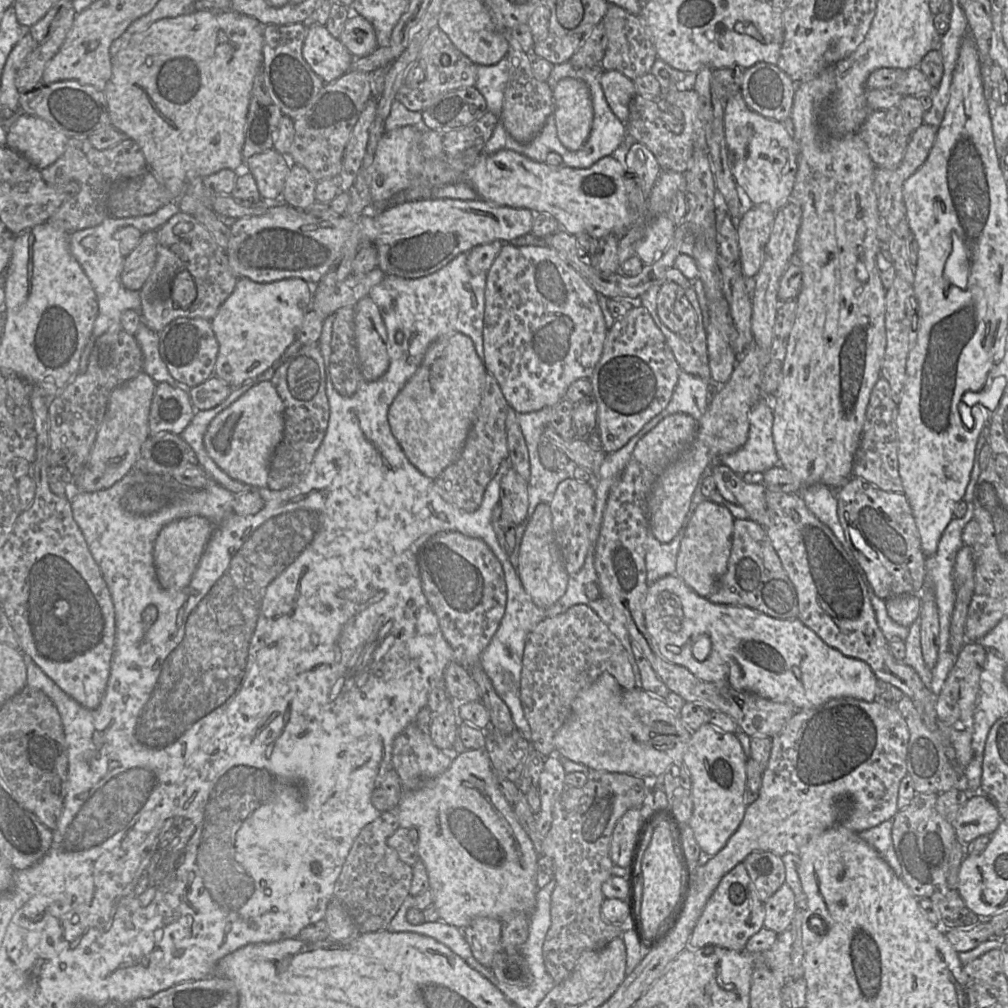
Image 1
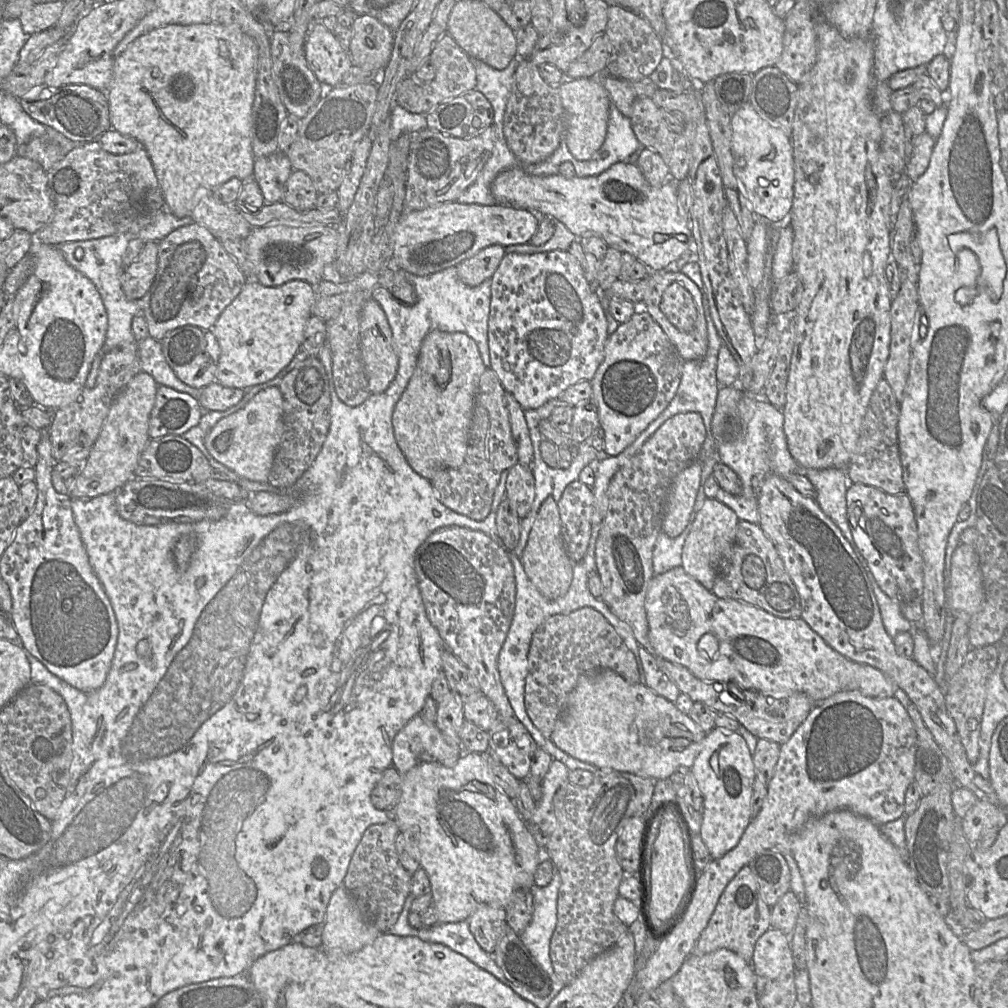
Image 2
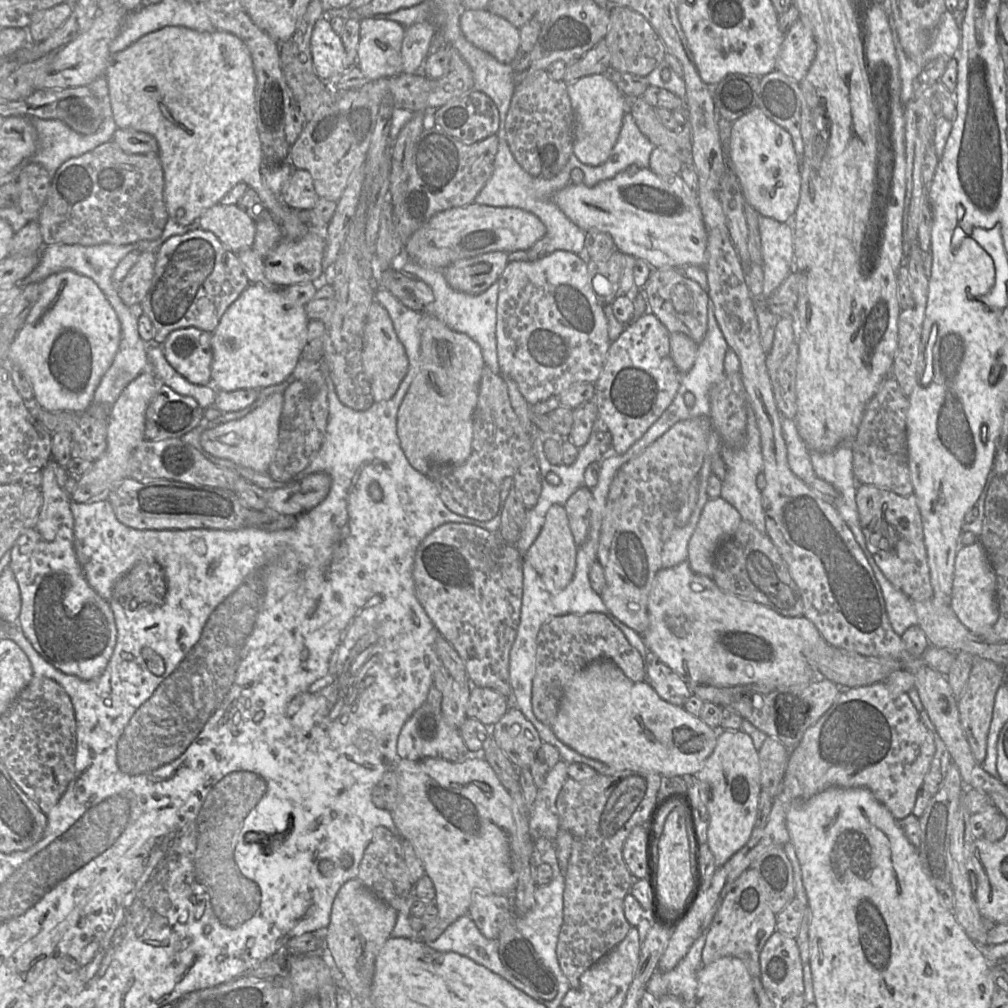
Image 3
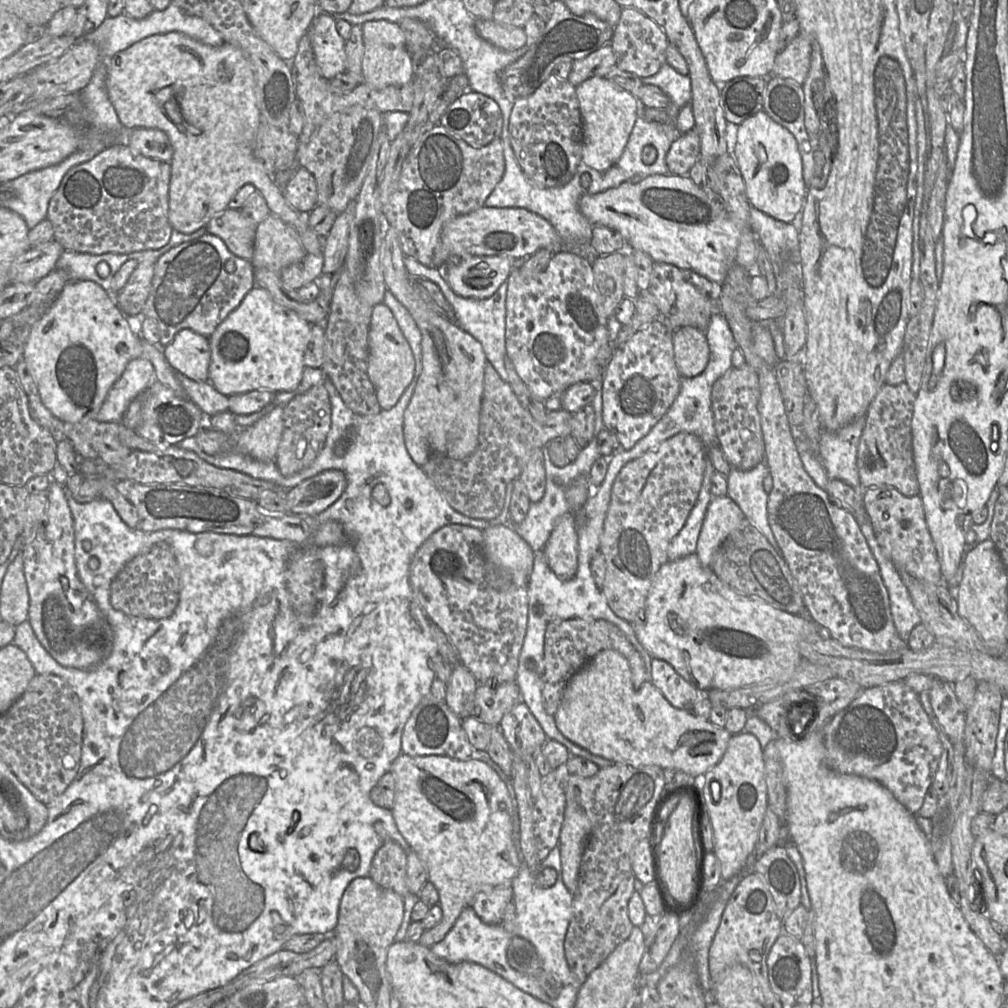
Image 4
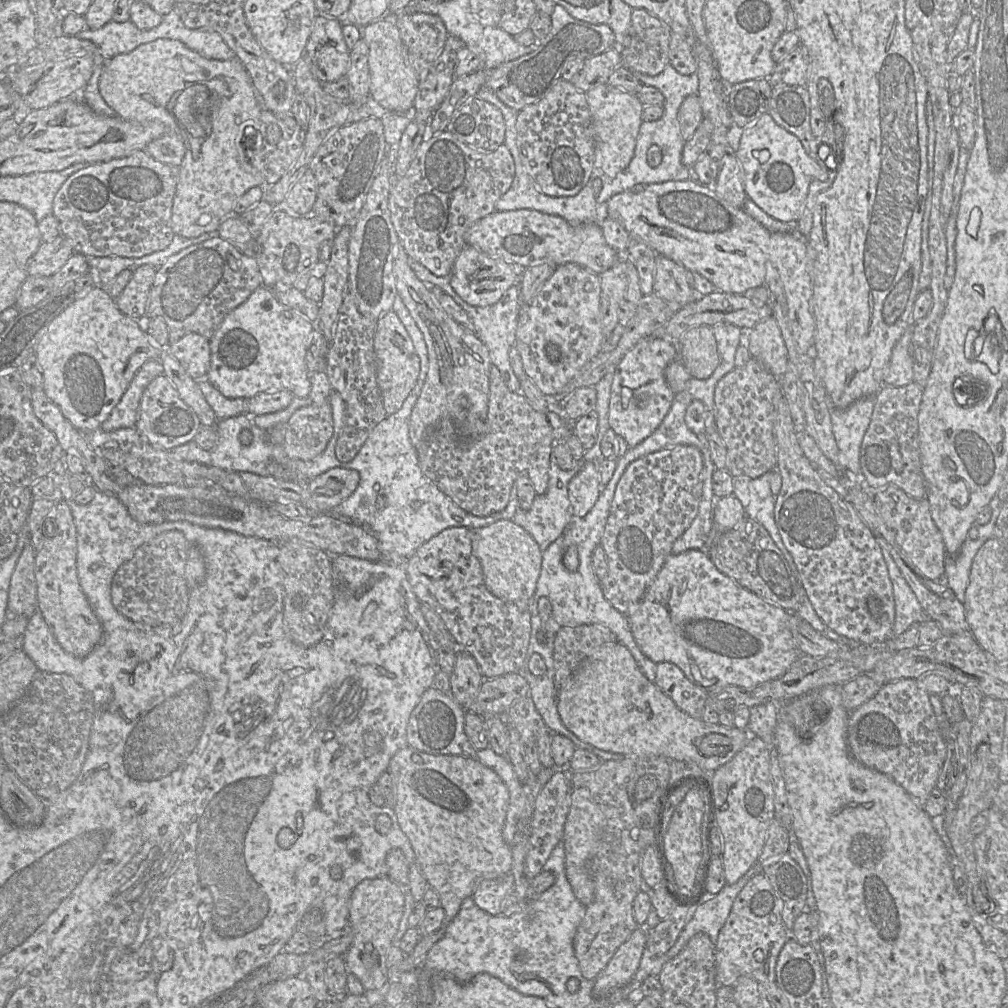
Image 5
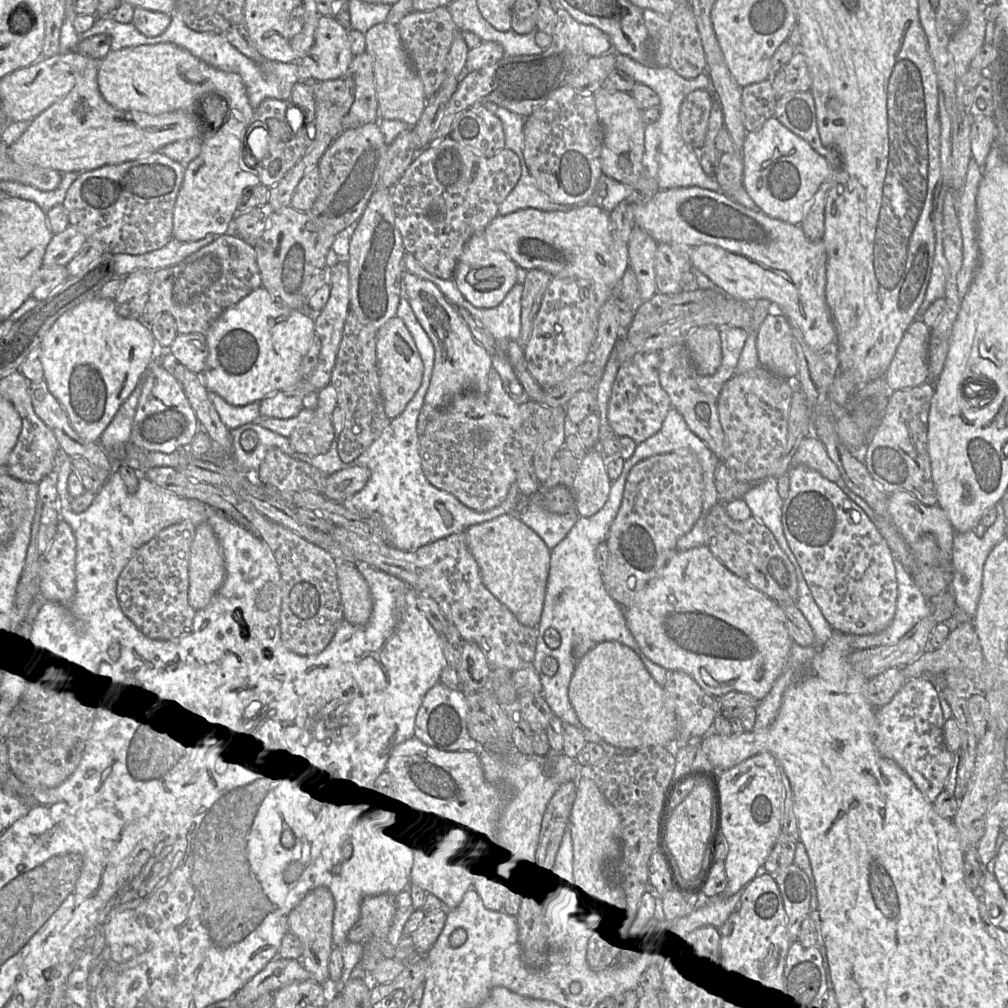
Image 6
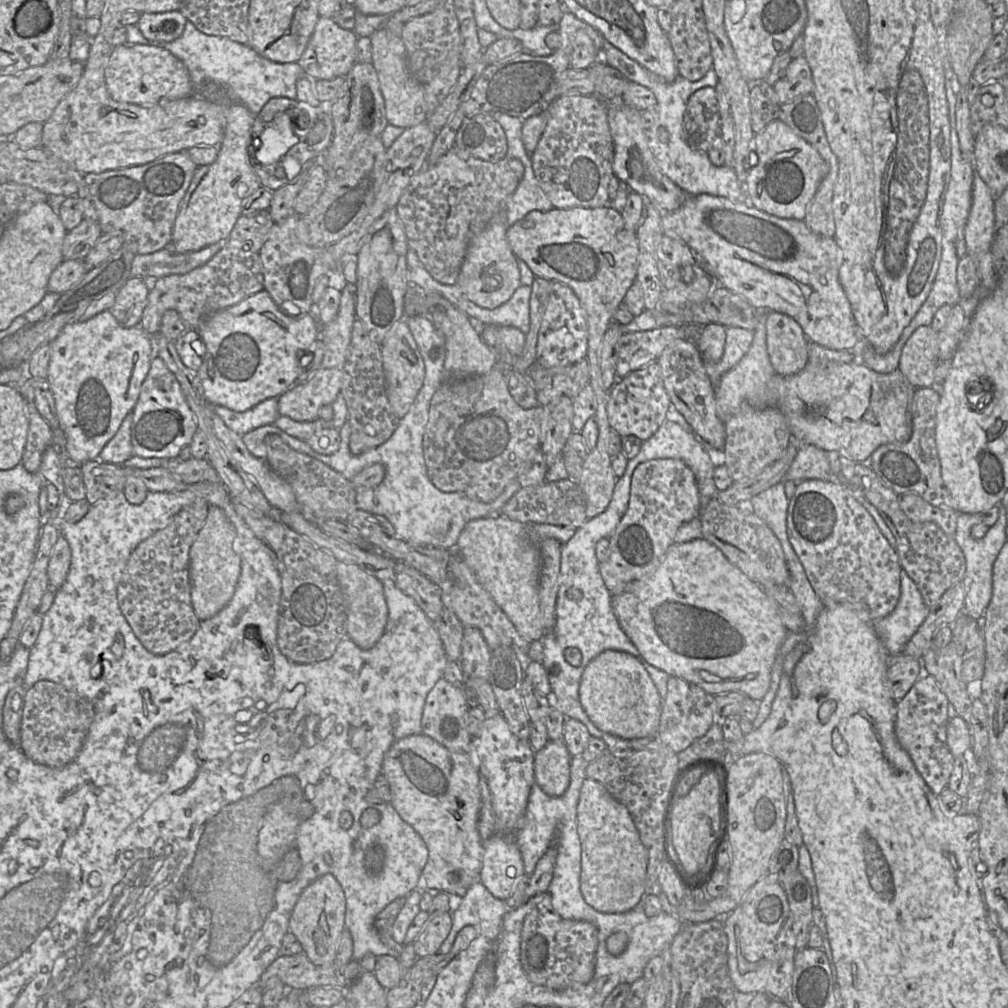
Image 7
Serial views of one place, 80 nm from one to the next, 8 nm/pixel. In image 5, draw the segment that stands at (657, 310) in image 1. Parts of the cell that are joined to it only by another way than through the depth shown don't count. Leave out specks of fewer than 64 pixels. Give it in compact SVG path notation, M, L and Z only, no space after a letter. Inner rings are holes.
M658 255L655 262L653 293L682 306L694 301L698 295L687 283L686 272L682 265Z

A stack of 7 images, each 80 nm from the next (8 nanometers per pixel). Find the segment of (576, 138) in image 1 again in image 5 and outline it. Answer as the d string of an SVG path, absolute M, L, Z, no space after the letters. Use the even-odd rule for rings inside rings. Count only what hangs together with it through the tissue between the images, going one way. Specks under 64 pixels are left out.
M609 84L596 86L585 96L592 118L594 166L613 178L628 166L634 155L644 106L635 94Z

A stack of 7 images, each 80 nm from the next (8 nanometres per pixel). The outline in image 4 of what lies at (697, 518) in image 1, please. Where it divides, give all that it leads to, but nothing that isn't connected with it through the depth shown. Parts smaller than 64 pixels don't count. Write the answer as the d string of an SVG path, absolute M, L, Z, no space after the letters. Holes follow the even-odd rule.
M712 497L695 550L695 554L704 567L711 567L717 548L744 519L744 514L730 497Z

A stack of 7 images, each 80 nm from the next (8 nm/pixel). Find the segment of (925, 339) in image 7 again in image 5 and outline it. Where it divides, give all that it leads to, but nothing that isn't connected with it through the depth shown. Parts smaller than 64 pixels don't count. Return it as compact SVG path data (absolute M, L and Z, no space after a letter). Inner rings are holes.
M913 324L906 329L892 351L883 375L883 386L901 387L913 382L913 360L910 354Z

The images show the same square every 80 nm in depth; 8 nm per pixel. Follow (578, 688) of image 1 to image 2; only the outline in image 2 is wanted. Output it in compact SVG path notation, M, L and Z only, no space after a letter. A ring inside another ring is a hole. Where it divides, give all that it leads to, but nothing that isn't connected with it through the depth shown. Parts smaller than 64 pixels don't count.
M583 607L568 614L552 615L535 630L528 651L524 702L529 718L545 738L551 737L580 675L599 669L613 670L630 684L640 683L635 655L594 608Z

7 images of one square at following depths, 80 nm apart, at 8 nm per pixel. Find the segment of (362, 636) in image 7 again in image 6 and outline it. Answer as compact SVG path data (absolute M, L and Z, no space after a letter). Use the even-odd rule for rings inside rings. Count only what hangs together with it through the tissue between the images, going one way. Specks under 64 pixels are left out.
M335 560L335 565L344 619L353 625L363 626L372 612L369 586L356 565L340 560Z

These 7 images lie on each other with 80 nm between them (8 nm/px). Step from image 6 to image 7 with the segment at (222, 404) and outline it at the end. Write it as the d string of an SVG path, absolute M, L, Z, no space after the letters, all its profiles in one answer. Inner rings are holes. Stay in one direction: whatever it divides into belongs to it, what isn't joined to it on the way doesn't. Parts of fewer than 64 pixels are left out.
M278 398L266 399L244 412L235 412L223 406L211 406L225 425L240 437L265 425L273 425L280 417Z

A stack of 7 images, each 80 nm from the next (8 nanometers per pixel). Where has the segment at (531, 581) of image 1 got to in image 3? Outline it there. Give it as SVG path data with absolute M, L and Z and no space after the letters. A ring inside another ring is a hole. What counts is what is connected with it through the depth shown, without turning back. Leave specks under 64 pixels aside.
M554 504L548 509L540 533L526 551L523 562L527 561L534 568L549 592L558 593L573 578L577 549L565 508L563 505Z

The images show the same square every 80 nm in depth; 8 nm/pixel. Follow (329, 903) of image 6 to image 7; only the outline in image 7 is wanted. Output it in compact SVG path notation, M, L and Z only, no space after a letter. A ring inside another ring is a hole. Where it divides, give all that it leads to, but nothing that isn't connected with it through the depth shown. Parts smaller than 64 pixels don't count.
M330 873L311 882L300 894L289 919L289 931L301 943L303 952L317 965L334 962L337 946L345 929L345 895L337 879Z

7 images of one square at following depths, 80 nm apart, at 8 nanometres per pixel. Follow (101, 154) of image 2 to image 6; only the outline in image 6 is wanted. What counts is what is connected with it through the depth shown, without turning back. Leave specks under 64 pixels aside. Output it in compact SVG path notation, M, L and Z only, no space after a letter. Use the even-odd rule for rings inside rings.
M154 152L136 160L83 172L71 184L62 203L67 211L69 224L86 237L86 242L104 243L105 252L111 255L143 255L161 249L173 239L173 211L185 168L162 153Z

